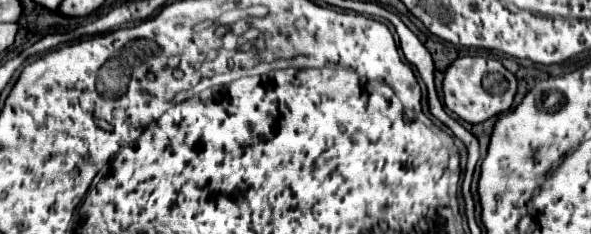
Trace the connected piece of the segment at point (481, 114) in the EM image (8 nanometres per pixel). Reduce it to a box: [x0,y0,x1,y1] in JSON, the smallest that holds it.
[442,57,516,123]

